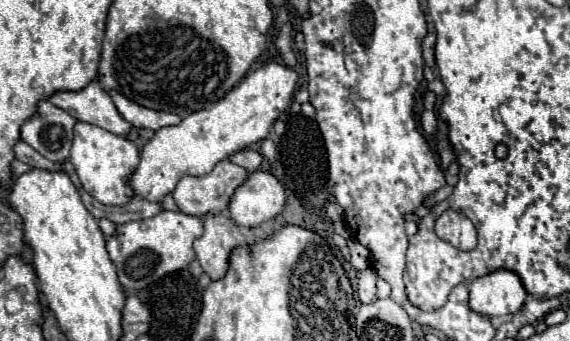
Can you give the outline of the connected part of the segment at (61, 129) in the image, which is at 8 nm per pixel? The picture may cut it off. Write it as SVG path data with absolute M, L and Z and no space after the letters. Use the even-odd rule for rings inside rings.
M48 100L38 102L38 112L22 126L20 134L26 144L38 150L44 158L52 162L64 162L70 158L72 148L72 130L76 126L76 118L72 118L62 108L54 106ZM50 130L50 144L48 144Z

